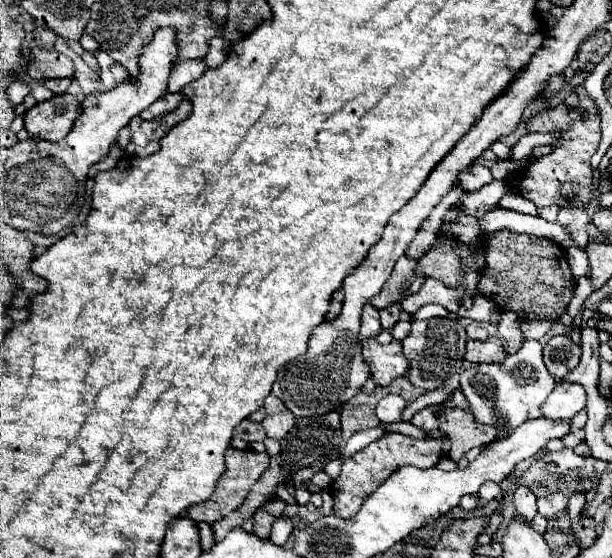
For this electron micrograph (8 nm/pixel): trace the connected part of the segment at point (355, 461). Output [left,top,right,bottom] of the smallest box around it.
[332,433,442,519]

